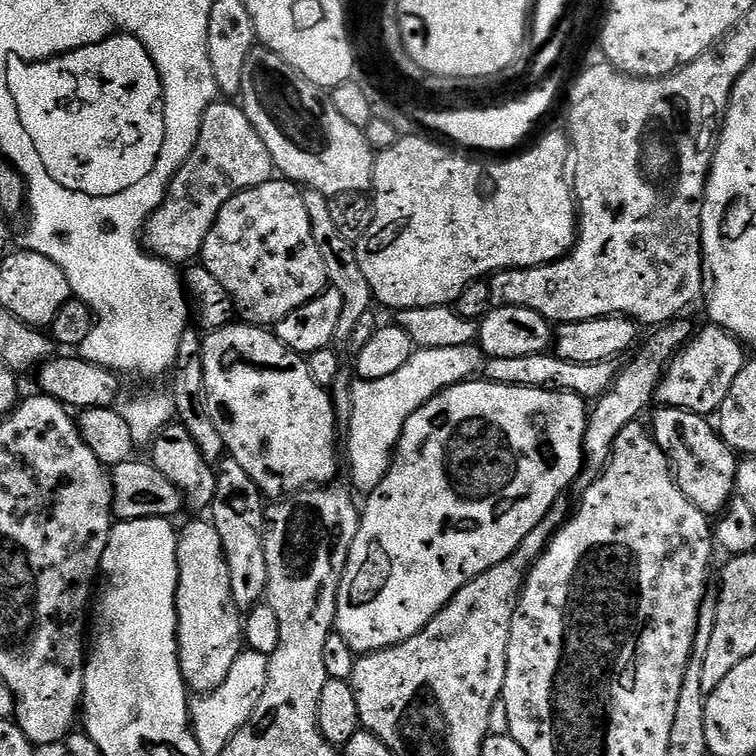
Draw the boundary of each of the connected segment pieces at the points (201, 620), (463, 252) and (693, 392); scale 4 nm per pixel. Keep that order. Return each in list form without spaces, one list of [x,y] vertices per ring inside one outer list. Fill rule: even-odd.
[[[196,518],[193,524],[188,524],[178,532],[176,542],[176,553],[178,554],[178,586],[176,587],[176,647],[180,649],[180,673],[184,676],[184,682],[189,689],[196,694],[207,694],[213,692],[218,686],[222,686],[222,682],[226,682],[226,678],[230,674],[230,670],[234,666],[234,662],[239,658],[242,651],[242,616],[238,611],[232,591],[230,590],[230,566],[226,562],[226,554],[222,546],[222,538],[218,538],[218,530],[211,522],[204,518]]]
[[[563,131],[546,133],[529,152],[524,152],[513,160],[504,160],[501,164],[479,164],[476,160],[467,160],[466,157],[459,156],[459,151],[453,151],[435,144],[432,140],[423,140],[420,134],[413,134],[397,139],[394,146],[390,146],[375,157],[371,191],[376,192],[376,196],[374,195],[372,221],[359,240],[355,241],[354,247],[358,266],[366,276],[366,282],[377,305],[385,304],[386,307],[392,308],[391,310],[452,306],[455,305],[458,294],[462,294],[462,290],[466,290],[468,284],[484,280],[497,272],[505,272],[507,268],[537,268],[543,264],[552,264],[556,260],[564,259],[572,251],[572,245],[576,243],[578,209],[569,177],[566,175],[566,169],[570,164],[570,145]]]
[[[708,322],[705,328],[695,333],[692,339],[668,361],[659,386],[656,387],[655,399],[665,408],[681,408],[705,418],[719,413],[734,378],[742,374],[746,363],[746,348],[735,336]]]

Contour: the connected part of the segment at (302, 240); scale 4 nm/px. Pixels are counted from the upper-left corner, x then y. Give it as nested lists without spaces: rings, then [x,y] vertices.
[[[273,178],[262,186],[254,186],[234,194],[234,198],[230,198],[226,202],[226,206],[222,206],[214,226],[210,226],[210,234],[206,234],[199,259],[202,261],[202,266],[206,270],[210,270],[210,274],[214,274],[214,278],[218,278],[218,282],[222,282],[222,286],[226,286],[226,294],[230,294],[230,298],[236,303],[239,319],[257,326],[275,326],[282,318],[286,318],[286,314],[290,314],[290,310],[298,310],[298,306],[304,306],[306,302],[313,300],[319,292],[329,287],[326,266],[322,263],[322,254],[318,254],[318,245],[314,243],[314,234],[310,234],[310,218],[306,215],[304,192],[291,180],[283,178]]]

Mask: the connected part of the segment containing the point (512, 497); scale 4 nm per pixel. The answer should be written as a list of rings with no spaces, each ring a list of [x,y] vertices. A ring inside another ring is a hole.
[[[473,378],[463,384],[456,384],[440,392],[432,400],[425,402],[420,409],[406,422],[400,435],[400,442],[396,445],[392,467],[389,468],[386,478],[367,497],[362,504],[360,513],[360,529],[352,544],[347,545],[346,559],[340,578],[340,593],[336,599],[336,626],[335,631],[346,641],[357,654],[380,652],[395,644],[406,642],[414,638],[430,623],[438,613],[449,604],[478,574],[490,570],[490,566],[498,566],[506,558],[518,550],[522,538],[546,518],[556,500],[565,495],[564,491],[578,477],[584,467],[584,435],[588,425],[589,405],[584,397],[576,396],[573,392],[547,392],[537,388],[515,388],[505,384],[493,384],[484,378]]]

